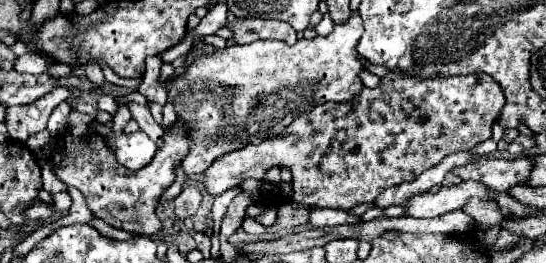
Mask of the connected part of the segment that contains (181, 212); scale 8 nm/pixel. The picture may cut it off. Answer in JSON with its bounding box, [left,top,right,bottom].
[175,186,203,220]

